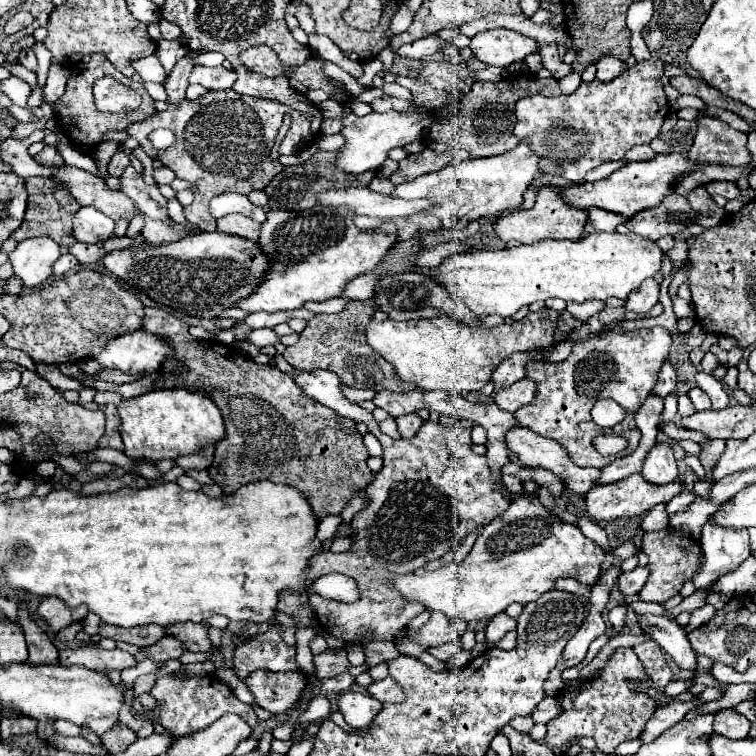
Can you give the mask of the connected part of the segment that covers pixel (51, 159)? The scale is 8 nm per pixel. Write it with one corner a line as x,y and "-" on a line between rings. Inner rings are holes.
45,146
45,148
35,156
35,160
37,160
39,164
43,164
43,166
49,166
49,168
53,168
55,164
63,164
63,158
61,158
61,154
59,154
59,150
57,150
55,146

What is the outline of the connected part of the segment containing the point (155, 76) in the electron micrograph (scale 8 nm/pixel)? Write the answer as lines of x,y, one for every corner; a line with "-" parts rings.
149,56
149,58
141,58
141,60
135,60
133,62
133,68
135,72
143,78
143,80
149,80
149,82
163,82
165,80
165,74
163,74
163,66
159,64
157,56

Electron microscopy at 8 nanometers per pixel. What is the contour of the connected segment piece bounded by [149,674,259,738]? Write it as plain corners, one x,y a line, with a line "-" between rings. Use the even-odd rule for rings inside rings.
165,674
165,676
157,678
157,684
153,686
153,690
149,694
155,696
157,702
163,702
163,706
159,710
159,722
165,730
169,730
177,738
187,736
189,732
207,728
209,724
219,720
221,714
227,714
227,712
241,716
251,728
255,728
259,722
253,708
249,704
239,702
235,698
235,694
227,688
227,684
217,680
215,674
193,676
193,678
185,678
185,680
181,680
179,676
173,676
173,674

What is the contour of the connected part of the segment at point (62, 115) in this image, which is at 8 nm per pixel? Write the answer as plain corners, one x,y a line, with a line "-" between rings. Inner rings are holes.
93,54
91,60
89,60
87,70
83,70
83,72
79,72
77,76
69,78
65,94
57,100
57,120
59,120
59,126
61,126
61,130
65,132
65,136
67,136
75,146
79,146
85,154
93,154
95,146
97,146
99,140
101,140
101,134
105,134
107,130
125,130
131,122
141,120
141,118
145,118
145,116
149,116
149,114
155,112
155,106
153,106
151,100
145,100
143,106
141,106
141,110
137,110
137,112
133,112
133,114
109,114
109,112
99,112
97,106
95,106
95,102
93,102
93,92
91,92
91,88
93,88
93,82
95,82
97,78
103,78
103,76
111,76
111,78
119,80
121,84
127,84
127,86
131,86
131,88
135,88
135,90
139,90
139,88
143,90
143,84
133,82
131,78
123,76
117,68
113,68
113,64
107,60
105,54

